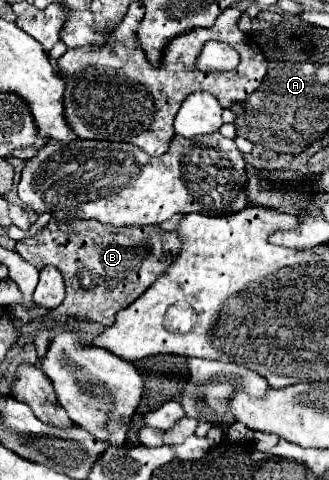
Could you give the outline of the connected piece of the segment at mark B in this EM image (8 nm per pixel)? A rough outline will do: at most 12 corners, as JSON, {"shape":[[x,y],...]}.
{"shape":[[50,220],[16,252],[62,272],[56,322],[110,326],[178,258],[152,224]]}

